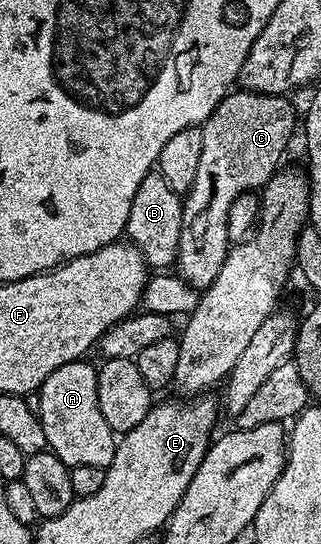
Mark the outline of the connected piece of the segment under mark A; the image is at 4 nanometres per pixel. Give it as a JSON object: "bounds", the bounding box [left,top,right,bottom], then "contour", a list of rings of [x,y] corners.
{"bounds":[37,360,116,470],"contour":[[[79,360],[76,362],[69,362],[60,368],[56,368],[56,372],[52,372],[48,376],[48,380],[44,380],[44,384],[39,388],[37,394],[40,398],[40,410],[38,412],[38,419],[44,424],[44,436],[46,437],[46,445],[49,453],[58,457],[66,466],[79,466],[80,464],[89,464],[91,468],[100,468],[105,470],[107,466],[112,464],[112,456],[114,455],[114,448],[116,445],[116,435],[112,428],[108,428],[108,420],[104,420],[103,414],[100,412],[100,396],[98,395],[98,371],[92,365],[89,366],[89,361]]]}

